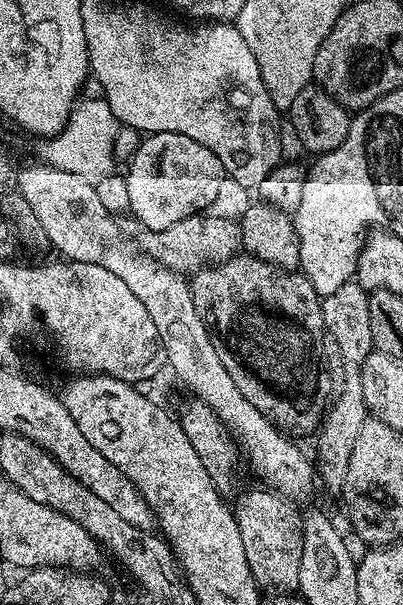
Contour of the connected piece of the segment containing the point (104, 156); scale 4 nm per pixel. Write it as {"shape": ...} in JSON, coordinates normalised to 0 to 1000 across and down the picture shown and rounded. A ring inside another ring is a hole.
{"shape":[[[241,159],[208,165],[184,174],[171,203],[144,225],[89,226],[79,233],[82,251],[89,256],[84,260],[104,269],[181,284],[221,299],[246,301],[246,296],[275,286],[285,274],[275,255],[288,250],[288,231],[300,203],[258,160]]]}

